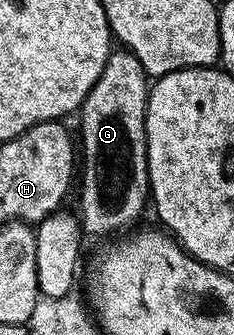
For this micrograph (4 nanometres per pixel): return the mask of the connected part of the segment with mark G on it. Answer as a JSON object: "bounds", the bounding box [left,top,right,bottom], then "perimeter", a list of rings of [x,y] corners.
{"bounds":[76,48,150,239],"perimeter":[[[125,48],[111,49],[108,60],[104,64],[104,68],[100,72],[96,84],[92,84],[88,96],[84,99],[80,107],[80,115],[82,114],[82,142],[80,138],[80,178],[82,174],[82,191],[78,194],[78,207],[76,207],[76,210],[80,215],[80,230],[83,235],[95,234],[96,237],[103,237],[102,239],[105,239],[107,236],[114,236],[119,232],[129,231],[137,223],[134,221],[141,216],[142,209],[145,206],[147,209],[148,199],[150,198],[150,173],[148,172],[148,164],[146,163],[146,99],[149,96],[150,86],[148,85],[148,76],[144,72],[140,60],[136,60],[136,56]]]}

